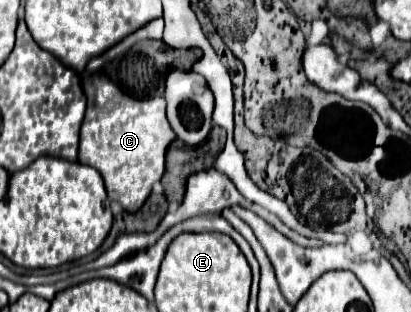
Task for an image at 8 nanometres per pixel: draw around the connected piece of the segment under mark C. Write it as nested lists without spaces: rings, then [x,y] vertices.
[[[84,71],[82,87],[87,107],[81,123],[79,163],[95,167],[105,181],[109,199],[135,213],[149,197],[153,183],[163,177],[165,151],[175,139],[165,117],[165,99],[133,99],[101,72]]]

